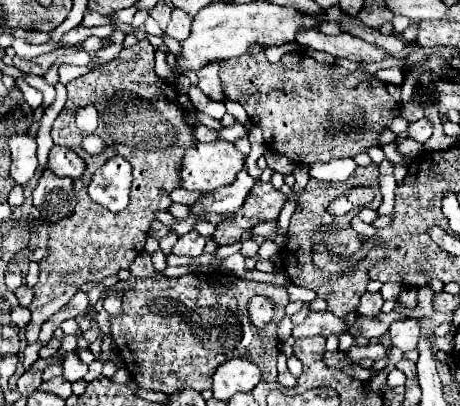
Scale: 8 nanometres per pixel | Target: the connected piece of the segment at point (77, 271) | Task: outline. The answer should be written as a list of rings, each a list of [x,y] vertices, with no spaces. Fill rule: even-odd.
[[[143,39],[123,49],[121,55],[111,63],[97,67],[67,85],[67,103],[51,127],[51,137],[55,145],[69,147],[79,157],[83,157],[87,161],[87,169],[83,177],[75,179],[75,193],[79,201],[73,215],[49,225],[49,255],[39,263],[39,285],[35,285],[35,299],[29,305],[33,317],[25,327],[27,343],[37,343],[41,325],[63,305],[67,305],[83,283],[101,281],[105,277],[117,275],[121,269],[129,269],[131,261],[145,247],[145,237],[149,233],[151,221],[155,221],[155,213],[167,211],[167,207],[173,203],[169,193],[179,187],[177,171],[185,149],[195,143],[195,137],[193,129],[183,121],[185,109],[177,103],[177,93],[153,71],[153,53],[155,49],[151,43]],[[89,103],[99,111],[99,127],[95,135],[107,143],[107,147],[99,153],[105,157],[103,163],[119,155],[133,167],[129,205],[121,213],[107,211],[87,195],[87,185],[97,167],[97,155],[81,153],[81,135],[75,133],[75,113]]]

